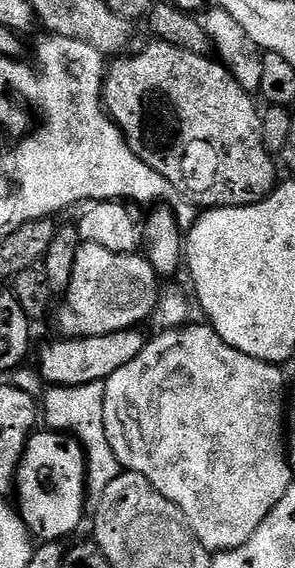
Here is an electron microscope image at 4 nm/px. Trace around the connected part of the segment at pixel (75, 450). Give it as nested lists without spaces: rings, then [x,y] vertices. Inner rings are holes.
[[[35,432],[18,465],[16,479],[17,509],[27,530],[43,543],[66,538],[82,522],[88,495],[86,492],[86,453],[75,438],[61,432]]]

